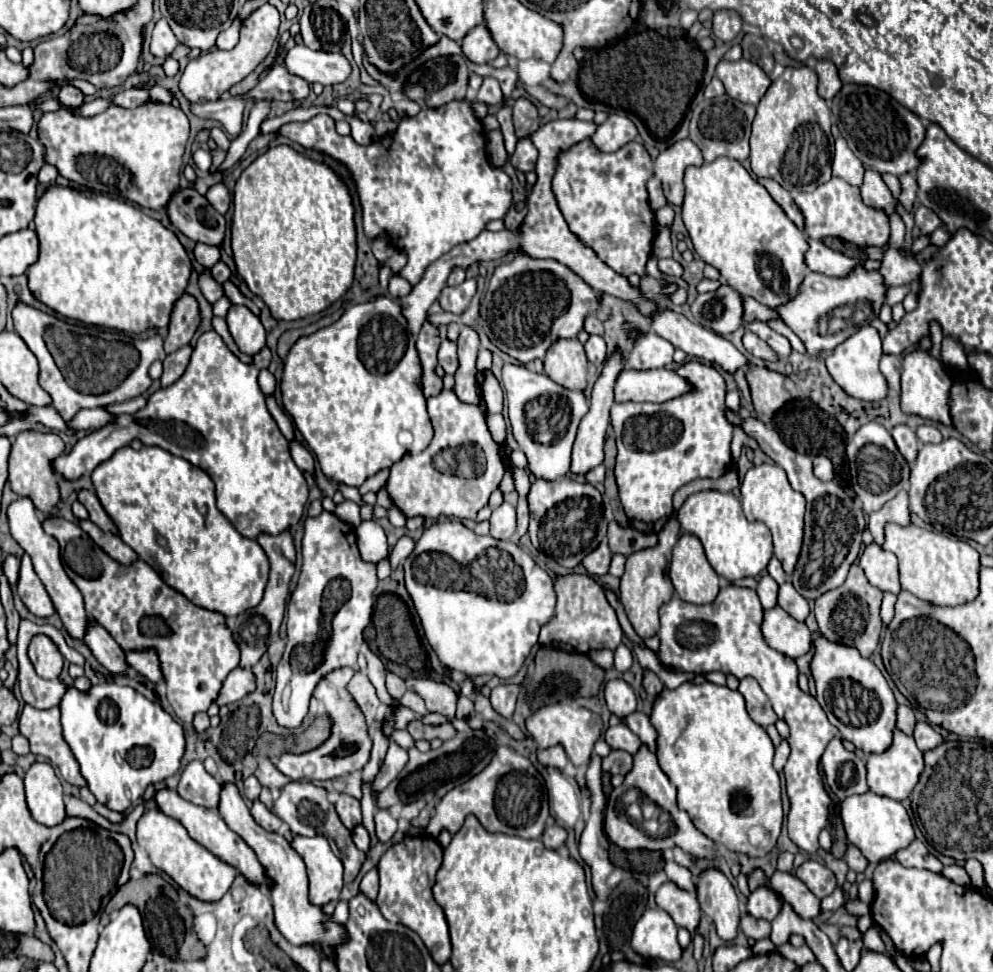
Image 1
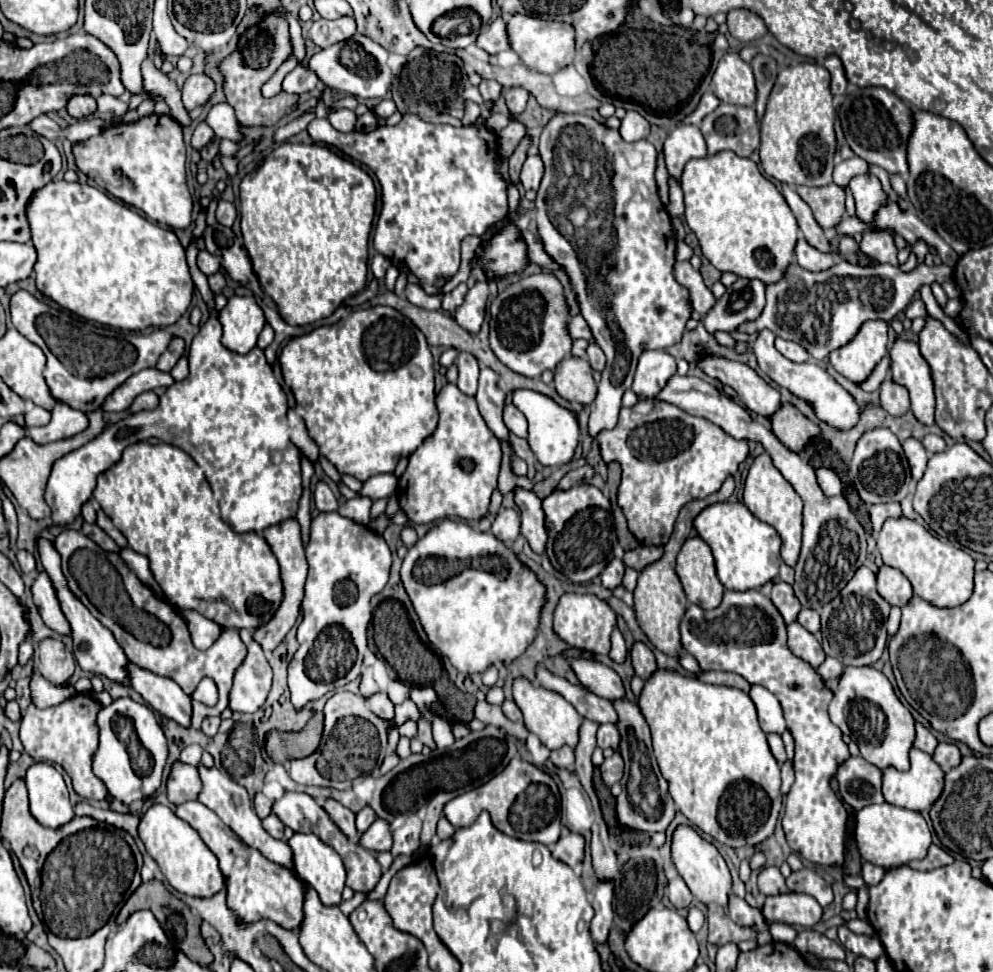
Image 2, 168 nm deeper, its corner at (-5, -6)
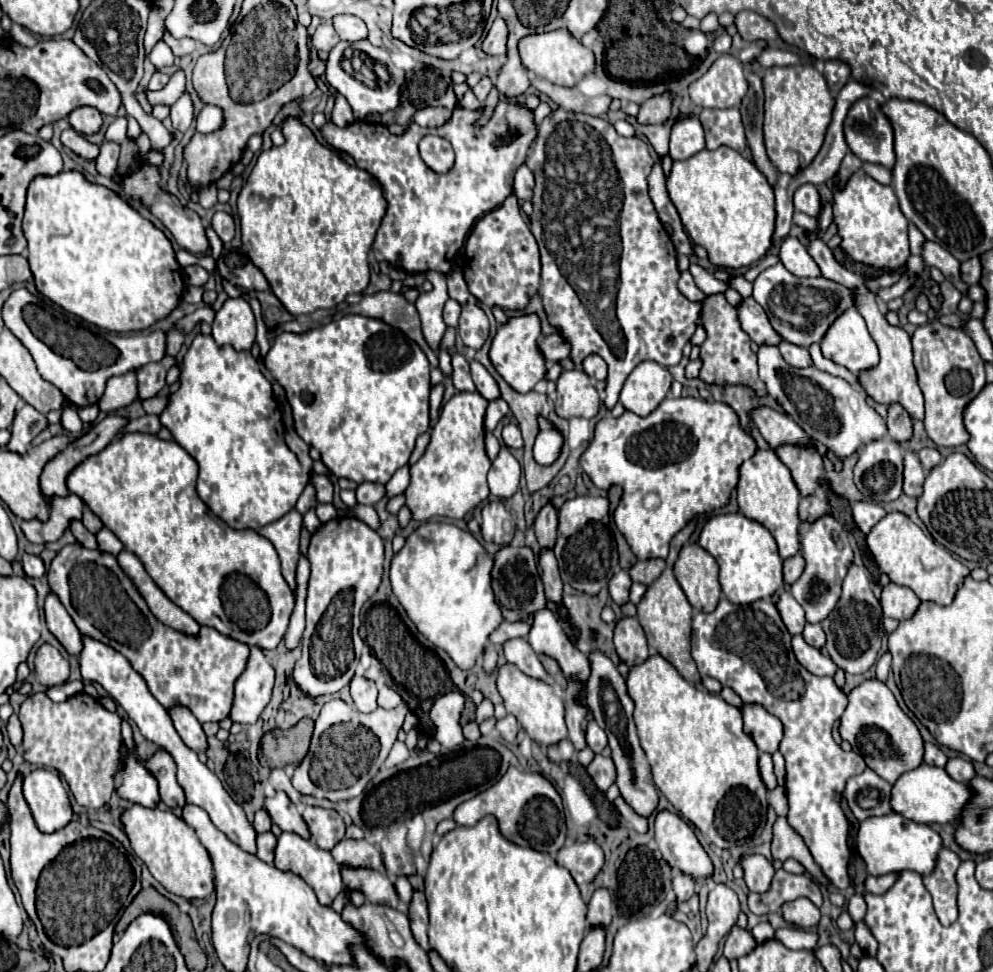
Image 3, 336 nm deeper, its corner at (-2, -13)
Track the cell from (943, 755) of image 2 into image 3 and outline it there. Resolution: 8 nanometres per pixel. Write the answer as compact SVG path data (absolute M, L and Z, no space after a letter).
M961 756L951 758L951 760L947 762L945 770L947 770L947 774L949 774L953 780L957 780L957 782L971 782L971 778L975 778L975 768L973 768L973 764L971 764L969 760L961 758Z

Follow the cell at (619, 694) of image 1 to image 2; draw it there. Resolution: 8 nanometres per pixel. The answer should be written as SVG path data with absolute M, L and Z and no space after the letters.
M572 659L570 663L580 683L594 695L610 701L620 701L626 697L626 687L614 669L602 665L600 661L588 659Z

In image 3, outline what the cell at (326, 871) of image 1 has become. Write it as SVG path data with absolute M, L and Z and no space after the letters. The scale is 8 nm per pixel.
M283 832L277 838L277 846L275 846L275 866L283 872L293 872L297 876L301 876L317 894L319 904L323 906L331 906L331 902L335 900L335 896L339 892L343 892L343 880L341 880L341 868L339 864L333 860L331 852L317 848L315 844L311 844L309 840L303 840L301 836L295 836L291 832Z

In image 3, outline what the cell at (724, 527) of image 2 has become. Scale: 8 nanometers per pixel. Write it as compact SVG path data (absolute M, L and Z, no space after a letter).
M717 514L705 524L699 544L717 560L721 574L719 582L723 594L733 604L751 604L755 600L771 598L783 588L783 560L777 554L777 544L771 532L755 520L737 514Z

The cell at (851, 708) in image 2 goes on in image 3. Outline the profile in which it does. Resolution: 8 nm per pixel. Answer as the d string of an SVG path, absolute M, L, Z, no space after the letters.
M865 680L849 694L849 704L841 716L841 738L861 754L871 770L895 784L895 780L923 762L923 738L915 722L899 708L893 692L879 680Z

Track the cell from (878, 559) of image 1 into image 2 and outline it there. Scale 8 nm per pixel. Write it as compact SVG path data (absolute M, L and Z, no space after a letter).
M882 565L876 573L876 581L878 581L878 593L890 603L890 605L906 605L912 597L912 585L910 581L904 577L904 573L900 569Z

